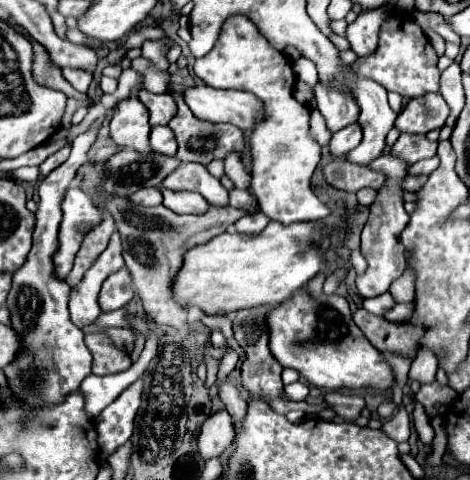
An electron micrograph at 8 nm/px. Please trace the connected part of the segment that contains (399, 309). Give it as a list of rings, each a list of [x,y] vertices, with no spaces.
[[[402,303],[402,305],[394,305],[394,307],[390,309],[390,311],[386,311],[386,313],[384,313],[384,319],[402,323],[402,321],[408,321],[408,319],[410,319],[412,311],[414,311],[414,305],[412,305],[412,303]]]

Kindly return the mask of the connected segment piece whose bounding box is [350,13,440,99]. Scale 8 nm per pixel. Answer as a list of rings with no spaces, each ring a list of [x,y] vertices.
[[[396,13],[390,17],[390,21],[382,25],[376,53],[368,57],[360,57],[350,67],[354,67],[354,71],[364,77],[378,81],[388,91],[396,91],[402,97],[412,99],[412,97],[422,97],[426,93],[440,91],[440,71],[436,63],[438,63],[438,55],[430,45],[428,37],[424,35],[424,31],[412,21],[408,13]]]

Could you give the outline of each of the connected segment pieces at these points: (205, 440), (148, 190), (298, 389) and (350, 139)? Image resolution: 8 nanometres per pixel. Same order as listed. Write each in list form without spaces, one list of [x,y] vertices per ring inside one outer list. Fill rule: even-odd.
[[[216,411],[210,419],[204,421],[200,435],[198,435],[198,455],[208,459],[218,459],[234,439],[234,429],[230,423],[230,415],[226,411]]]
[[[142,187],[140,191],[136,191],[130,197],[130,201],[138,203],[138,205],[144,205],[144,207],[154,207],[154,205],[162,203],[162,193],[156,187]]]
[[[300,381],[286,385],[286,387],[284,387],[284,391],[288,393],[288,397],[290,397],[292,401],[302,401],[302,399],[306,399],[306,397],[308,397],[308,387]]]
[[[352,123],[346,129],[340,129],[338,133],[332,135],[330,153],[336,157],[346,157],[354,147],[358,147],[360,141],[362,141],[362,129],[356,123]]]

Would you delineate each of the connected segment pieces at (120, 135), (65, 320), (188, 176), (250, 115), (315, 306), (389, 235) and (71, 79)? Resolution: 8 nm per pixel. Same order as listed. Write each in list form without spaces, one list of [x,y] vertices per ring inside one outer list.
[[[124,99],[116,105],[114,117],[110,121],[110,135],[116,145],[134,149],[138,153],[152,153],[148,137],[150,137],[150,123],[146,107],[136,99]]]
[[[90,129],[84,135],[72,141],[72,153],[58,169],[42,179],[38,193],[40,203],[36,211],[36,227],[32,235],[32,249],[22,265],[12,273],[12,289],[6,299],[10,311],[10,327],[20,335],[20,349],[2,371],[8,379],[8,387],[14,397],[18,397],[26,407],[38,409],[46,403],[58,405],[66,395],[78,391],[82,379],[90,375],[92,355],[84,343],[84,333],[70,321],[68,313],[68,295],[70,287],[64,281],[58,281],[54,275],[52,255],[58,249],[58,227],[62,221],[62,199],[70,181],[74,179],[80,165],[88,161],[88,151],[98,137],[98,129]]]
[[[180,163],[178,169],[162,181],[162,185],[172,191],[198,191],[210,201],[210,205],[222,207],[228,203],[228,191],[200,163]]]
[[[198,85],[184,91],[184,101],[198,119],[212,123],[232,123],[252,131],[264,119],[264,103],[246,91],[224,91]]]
[[[306,289],[294,293],[288,301],[270,309],[270,349],[282,367],[296,369],[318,389],[394,389],[396,375],[384,355],[366,341],[364,333],[352,321],[348,301],[338,295],[310,297]]]
[[[382,155],[374,159],[370,167],[376,171],[382,171],[388,177],[388,181],[378,191],[380,195],[376,197],[376,201],[370,205],[370,217],[362,229],[362,255],[368,263],[368,269],[356,277],[356,287],[362,297],[376,297],[386,293],[390,283],[406,271],[406,257],[404,257],[404,245],[400,243],[400,233],[410,219],[408,213],[404,211],[404,203],[402,203],[404,191],[400,189],[400,181],[406,177],[408,165],[404,165],[404,161],[400,161],[398,157]]]
[[[62,69],[66,81],[80,93],[86,93],[88,91],[88,85],[92,81],[92,73],[90,71],[84,71],[84,69]]]

